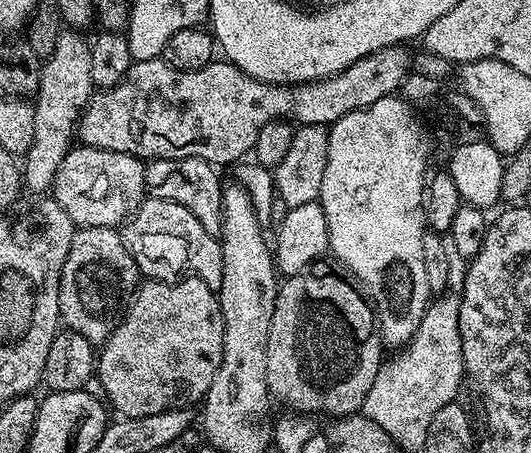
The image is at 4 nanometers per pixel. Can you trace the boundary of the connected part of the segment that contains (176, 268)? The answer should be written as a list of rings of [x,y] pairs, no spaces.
[[[147,197],[130,215],[120,233],[124,248],[128,248],[132,260],[136,260],[139,271],[147,279],[174,280],[189,272],[208,284],[212,291],[222,285],[221,241],[209,234],[188,208],[172,200]]]

